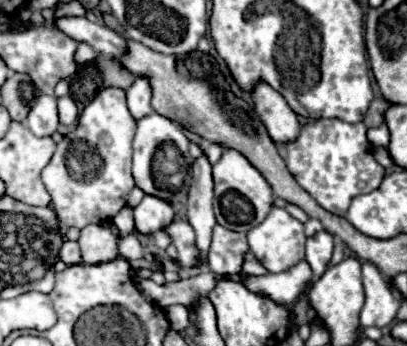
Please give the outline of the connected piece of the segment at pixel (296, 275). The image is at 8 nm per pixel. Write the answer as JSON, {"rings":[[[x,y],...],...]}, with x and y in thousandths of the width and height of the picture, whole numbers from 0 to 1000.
{"rings":[[[740,751],[720,775],[710,775],[700,786],[686,786],[686,792],[646,792],[646,798],[572,792],[572,798],[558,798],[558,803],[577,809],[577,815],[592,815],[617,844],[656,855],[690,884],[720,884],[730,873],[740,838],[764,809],[764,775],[749,751]]]}

